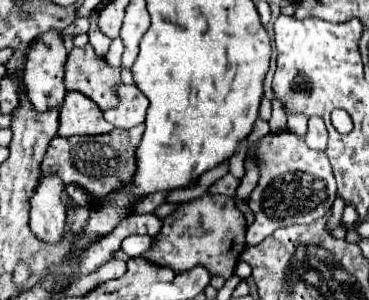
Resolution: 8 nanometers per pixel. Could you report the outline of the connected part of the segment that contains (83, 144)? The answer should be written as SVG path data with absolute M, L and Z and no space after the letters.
M144 125L132 129L114 129L108 135L96 137L54 137L42 161L42 175L58 175L64 183L76 183L96 203L104 201L116 189L128 185L136 173L134 149L144 133Z

